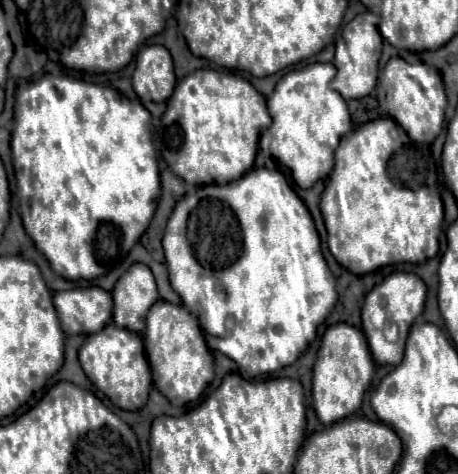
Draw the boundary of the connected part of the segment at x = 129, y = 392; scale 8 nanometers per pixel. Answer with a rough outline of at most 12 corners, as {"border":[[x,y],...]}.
{"border":[[108,323],[80,363],[116,407],[146,405],[152,373],[138,333]]}

